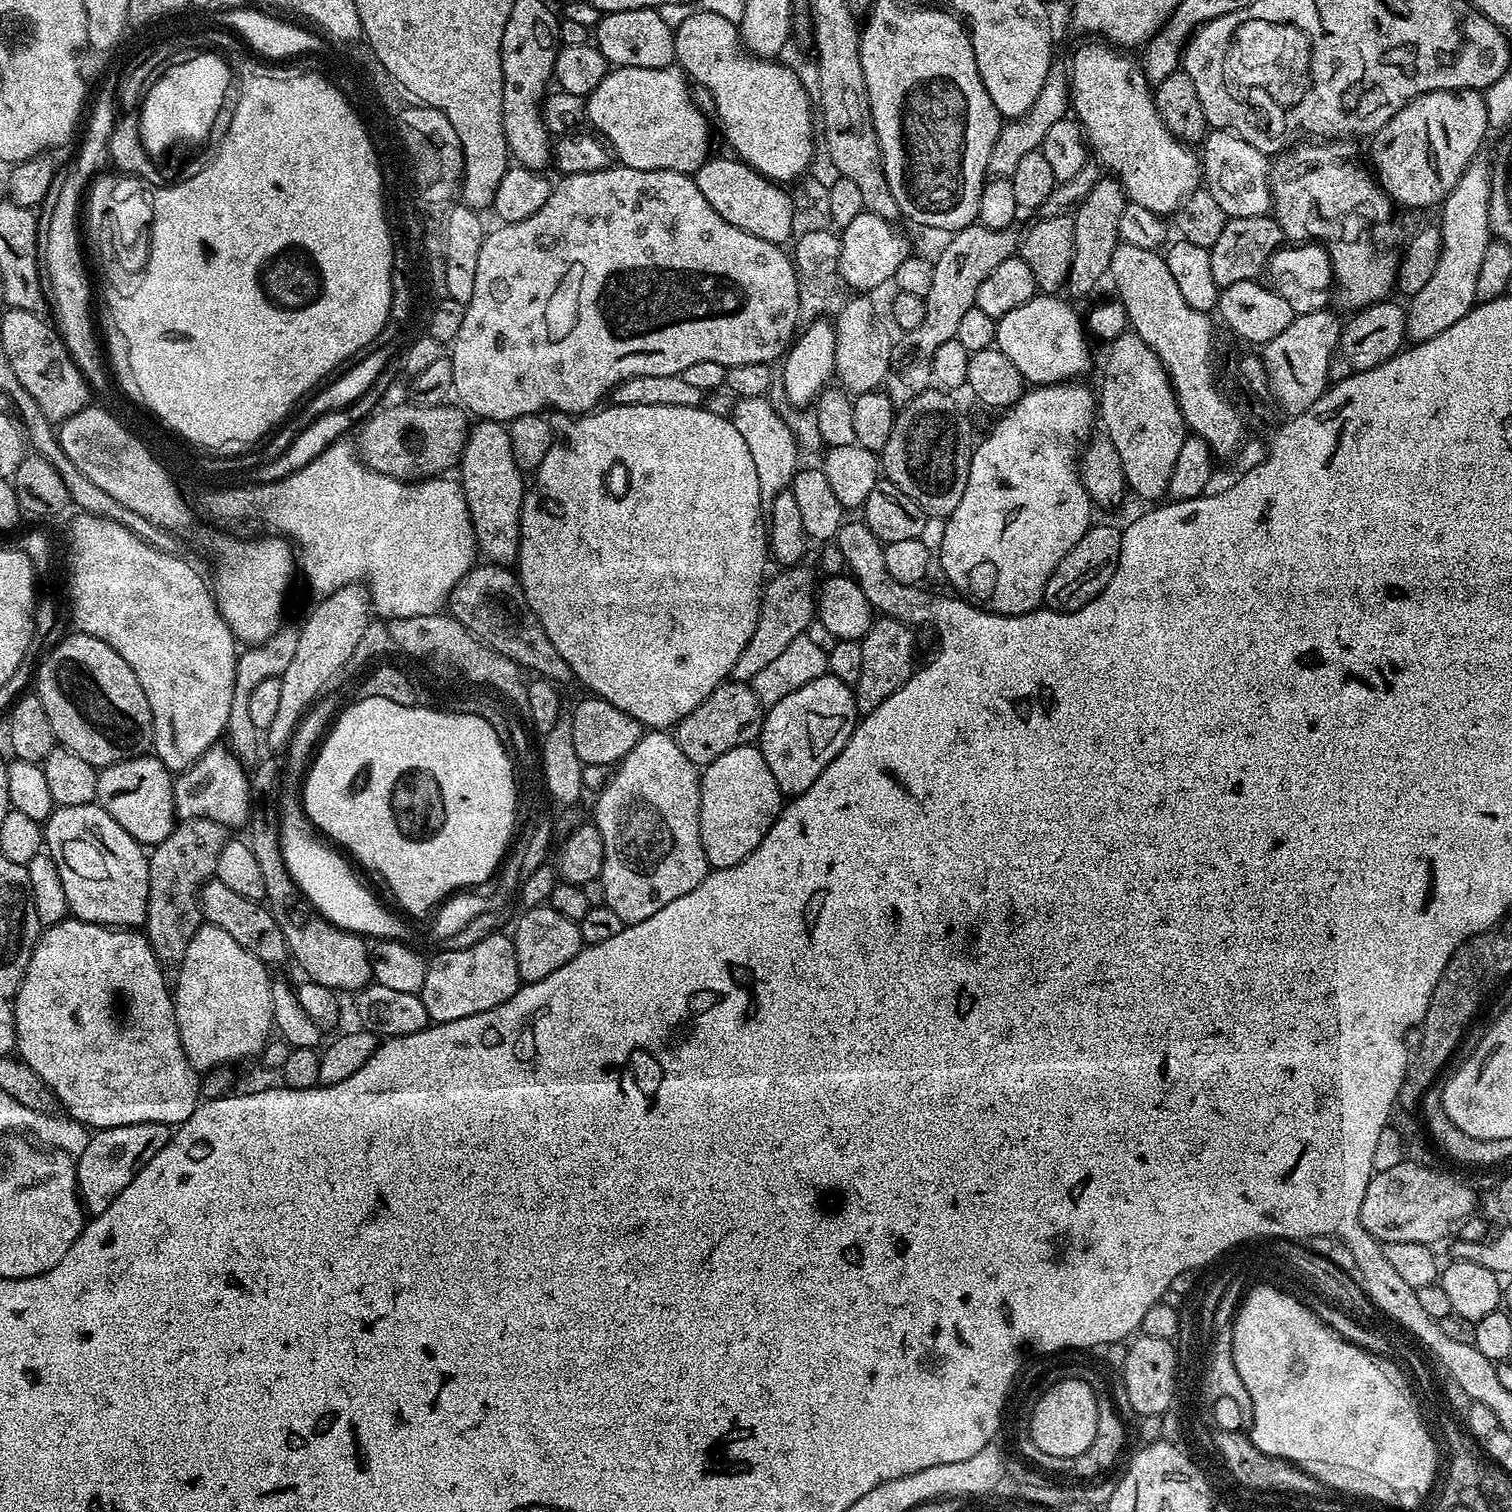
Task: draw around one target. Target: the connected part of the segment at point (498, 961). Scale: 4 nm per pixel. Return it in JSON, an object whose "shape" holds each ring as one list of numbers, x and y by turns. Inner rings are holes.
{"shape":[[497,931,468,949,441,950,433,960,427,961,426,982,418,993,422,1006,426,1006,429,1021,437,1024,470,1018,494,1006,502,1006,520,988,518,958,514,954,511,935]]}

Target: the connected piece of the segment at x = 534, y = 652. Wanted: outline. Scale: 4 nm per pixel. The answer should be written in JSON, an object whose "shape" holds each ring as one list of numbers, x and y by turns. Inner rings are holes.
{"shape":[[491,562,477,563,453,586,446,608,451,617,473,636,514,661,521,669,530,670,557,686,573,679,570,666,566,666,562,654,554,650,554,642,550,642,546,630,542,630,542,622,538,622,534,610,526,602,519,575,511,567]]}

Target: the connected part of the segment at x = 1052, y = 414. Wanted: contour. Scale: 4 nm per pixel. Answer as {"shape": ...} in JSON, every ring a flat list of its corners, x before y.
{"shape":[[1065,382,1062,384,1042,384,1032,386,1025,391,1017,404,1010,408,1003,409,1000,421,988,432,988,437,984,441,977,443,972,450,972,461,970,462,970,474,966,478,966,490,962,490,962,502,953,510,952,515,944,520,944,533,942,534,942,546,939,550,942,570,944,571,944,580,952,583,957,588,963,599,971,602,977,609,985,612,997,612,1000,616,1021,616,1027,612,1035,612,1041,607,1044,599,1044,588,1048,585,1048,577,1078,546,1082,534,1092,527,1094,517,1094,505,1088,496,1088,491,1084,489,1084,483,1080,481,1079,459,1082,455,1082,449,1093,439,1092,427,1098,424,1098,396,1095,391,1092,392,1084,382]]}

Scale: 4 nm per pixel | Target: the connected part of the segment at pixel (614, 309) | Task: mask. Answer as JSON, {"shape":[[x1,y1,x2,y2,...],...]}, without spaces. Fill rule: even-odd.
{"shape":[[609,166,593,172,561,175,559,179,555,181,550,198,546,198,546,206,542,206,538,214,530,214,530,218,522,218,522,222,501,223,496,226,500,228,493,232,491,229,482,242,478,271,474,273,474,298,470,298,465,307,462,326,450,347,454,370,452,391,455,399,460,399,459,403,473,417,511,422,514,418,540,414,545,410,587,414,601,403,599,400,603,396,605,399,612,389,630,378,646,374,678,376,683,374,686,366,694,366,694,362,718,362,725,370,747,364,772,364,788,352,798,332,796,323,802,320,802,284,793,257,787,251,784,253,781,245,754,238,754,234,746,234,746,230,730,226,730,222,726,222,726,218,722,218,722,214,718,214,710,202,706,202,702,190,698,190,695,179,689,173]]}

